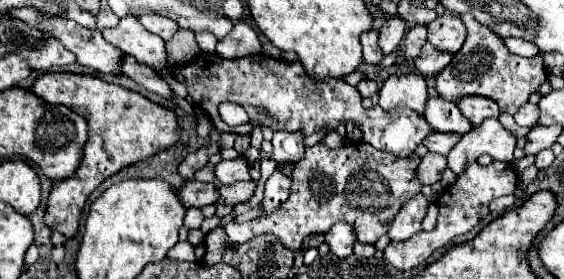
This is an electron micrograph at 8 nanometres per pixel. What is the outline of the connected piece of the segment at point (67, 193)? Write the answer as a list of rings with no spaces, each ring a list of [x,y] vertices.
[[[45,73],[41,75],[31,91],[47,103],[61,103],[71,107],[75,113],[85,117],[89,127],[89,139],[85,143],[85,155],[73,177],[53,183],[47,213],[43,217],[51,231],[63,233],[67,239],[75,237],[79,227],[79,215],[87,197],[113,173],[123,167],[149,159],[157,151],[169,149],[179,141],[177,115],[161,107],[137,91],[125,89],[121,85],[105,83],[99,77],[75,75],[75,73]]]

